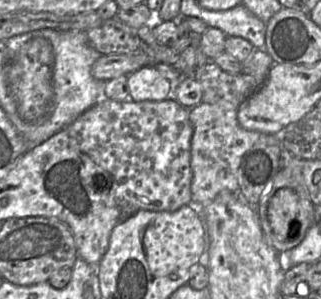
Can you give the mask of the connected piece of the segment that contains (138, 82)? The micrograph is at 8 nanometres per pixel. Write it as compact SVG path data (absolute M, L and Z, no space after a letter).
M145 66L128 75L130 100L162 101L173 98L174 86L154 66Z

